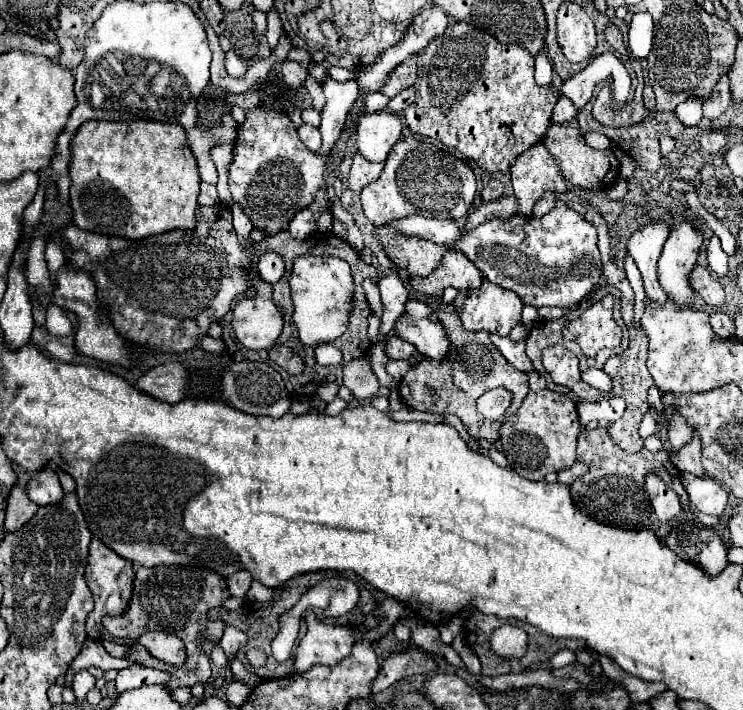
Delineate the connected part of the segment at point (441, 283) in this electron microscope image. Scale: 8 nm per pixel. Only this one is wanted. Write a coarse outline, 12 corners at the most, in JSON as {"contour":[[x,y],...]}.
{"contour":[[449,250],[425,278],[411,278],[417,292],[439,296],[449,286],[477,288],[483,274],[463,252]]}

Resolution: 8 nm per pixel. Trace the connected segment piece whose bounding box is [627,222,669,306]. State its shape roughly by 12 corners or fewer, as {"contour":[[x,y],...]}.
{"contour":[[651,222],[627,244],[641,270],[645,294],[653,304],[665,304],[657,284],[655,264],[669,228]]}

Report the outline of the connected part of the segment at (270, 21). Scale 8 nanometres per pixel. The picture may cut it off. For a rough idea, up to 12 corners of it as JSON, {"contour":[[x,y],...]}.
{"contour":[[277,10],[267,14],[267,42],[277,46],[281,20]]}

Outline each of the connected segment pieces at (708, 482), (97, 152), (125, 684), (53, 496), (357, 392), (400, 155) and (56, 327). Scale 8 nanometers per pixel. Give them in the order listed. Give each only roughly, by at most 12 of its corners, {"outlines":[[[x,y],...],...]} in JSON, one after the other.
{"outlines":[[[683,474],[691,504],[721,516],[727,492],[711,478]],[[85,122],[73,224],[105,236],[193,230],[185,130]],[[147,666],[119,670],[119,690],[143,684],[165,684],[171,672]],[[51,468],[33,474],[27,494],[39,506],[65,496]],[[367,354],[343,366],[343,384],[355,398],[377,394]],[[405,138],[361,190],[375,226],[411,214],[459,220],[475,174]],[[47,302],[47,326],[57,336],[67,336],[71,324],[63,310]]]}

